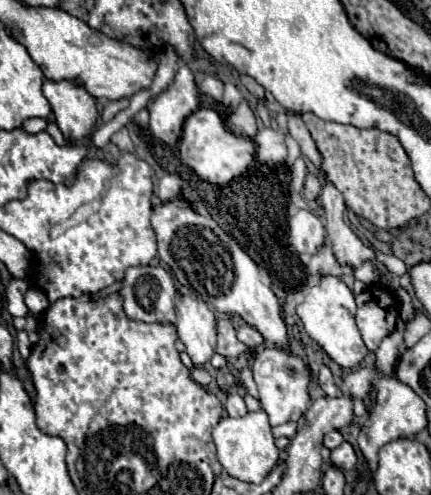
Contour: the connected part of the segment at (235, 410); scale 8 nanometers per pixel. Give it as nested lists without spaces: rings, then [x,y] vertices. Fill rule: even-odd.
[[[238,393],[228,395],[228,401],[226,401],[224,409],[226,409],[226,413],[228,413],[230,417],[242,417],[242,415],[246,415],[246,405],[244,405],[244,399],[242,399]]]

